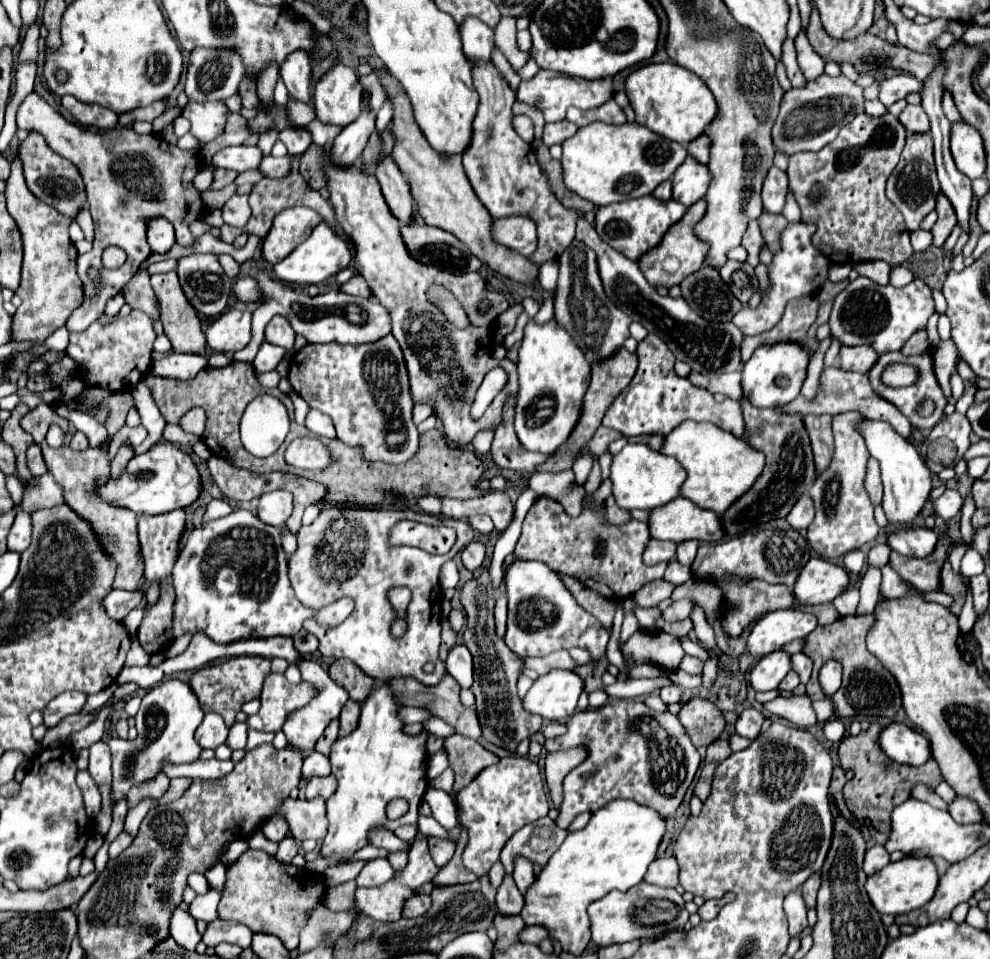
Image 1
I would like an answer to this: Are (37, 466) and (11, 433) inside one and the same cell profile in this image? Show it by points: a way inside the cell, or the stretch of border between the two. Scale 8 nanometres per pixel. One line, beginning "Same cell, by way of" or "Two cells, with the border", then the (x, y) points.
Two cells, with the border (34, 444), (28, 447), (28, 450), (25, 454), (25, 462), (27, 462), (27, 468), (32, 472), (32, 475), (34, 477)

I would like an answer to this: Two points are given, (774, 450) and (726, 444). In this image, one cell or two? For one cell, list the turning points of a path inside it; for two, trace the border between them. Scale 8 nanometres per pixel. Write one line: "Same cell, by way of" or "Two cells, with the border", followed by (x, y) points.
Two cells, with the border (736, 501), (750, 489), (758, 475), (762, 473), (763, 466), (765, 465), (763, 453), (759, 452), (756, 448), (751, 448), (744, 439)

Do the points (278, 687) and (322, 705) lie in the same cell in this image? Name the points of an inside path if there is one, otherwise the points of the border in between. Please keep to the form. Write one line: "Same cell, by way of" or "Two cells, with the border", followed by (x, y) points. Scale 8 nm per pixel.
Two cells, with the border (282, 730), (284, 723), (286, 723), (291, 714), (309, 705), (310, 701), (313, 701), (319, 695), (317, 685), (302, 680)

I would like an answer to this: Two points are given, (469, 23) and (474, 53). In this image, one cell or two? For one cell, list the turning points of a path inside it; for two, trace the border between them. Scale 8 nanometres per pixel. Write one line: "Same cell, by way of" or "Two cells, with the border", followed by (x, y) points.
Same cell, by way of (470, 38)

